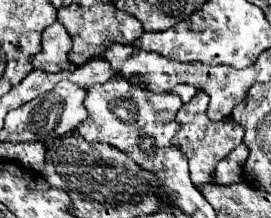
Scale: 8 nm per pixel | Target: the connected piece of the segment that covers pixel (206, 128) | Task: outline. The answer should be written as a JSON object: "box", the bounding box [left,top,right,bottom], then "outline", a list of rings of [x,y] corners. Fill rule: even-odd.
{"box":[176,90,244,186],"outline":[[[198,90],[196,96],[184,104],[178,114],[176,114],[176,120],[180,122],[180,132],[176,134],[176,144],[182,148],[182,152],[188,156],[188,162],[190,162],[190,178],[194,182],[194,186],[198,184],[208,184],[212,182],[210,180],[210,174],[212,170],[216,168],[216,164],[230,152],[234,150],[238,144],[242,144],[242,136],[244,136],[244,130],[240,124],[236,124],[234,120],[226,120],[226,122],[212,122],[208,116],[206,116],[206,110],[208,110],[208,96],[206,92]]]}

